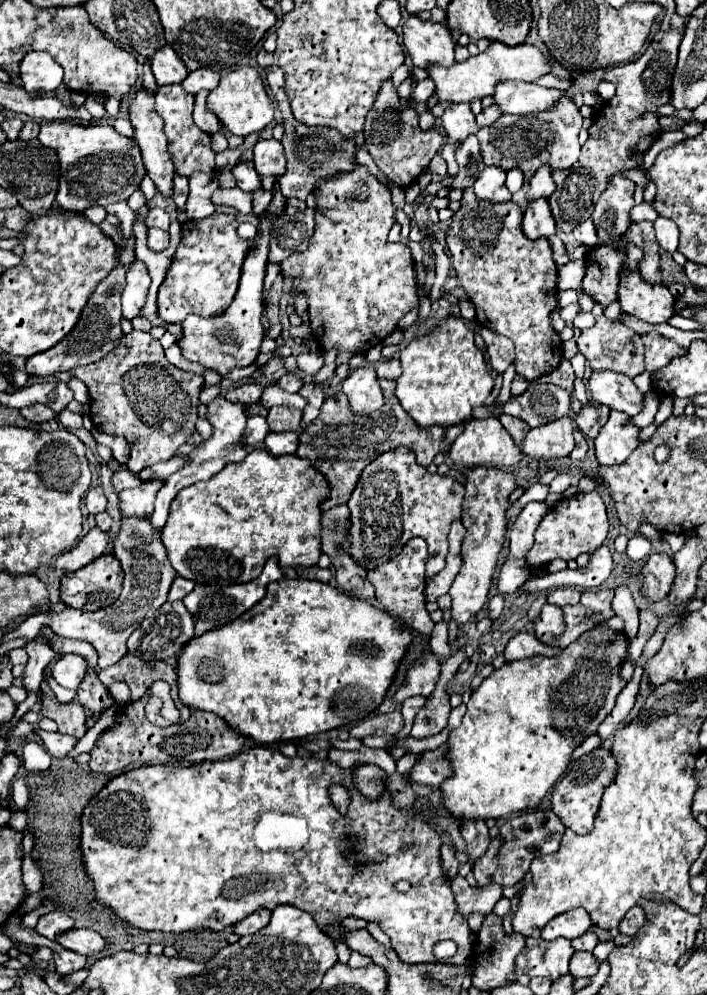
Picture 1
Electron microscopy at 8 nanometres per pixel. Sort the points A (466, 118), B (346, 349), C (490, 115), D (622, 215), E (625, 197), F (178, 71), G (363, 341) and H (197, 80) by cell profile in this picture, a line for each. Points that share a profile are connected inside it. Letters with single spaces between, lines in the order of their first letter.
A
B G
C
D E
F
H

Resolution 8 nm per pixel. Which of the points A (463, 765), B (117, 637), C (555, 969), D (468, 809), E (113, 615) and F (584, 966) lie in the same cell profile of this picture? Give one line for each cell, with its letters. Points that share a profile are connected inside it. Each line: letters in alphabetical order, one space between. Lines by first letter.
A D
B E
C
F

